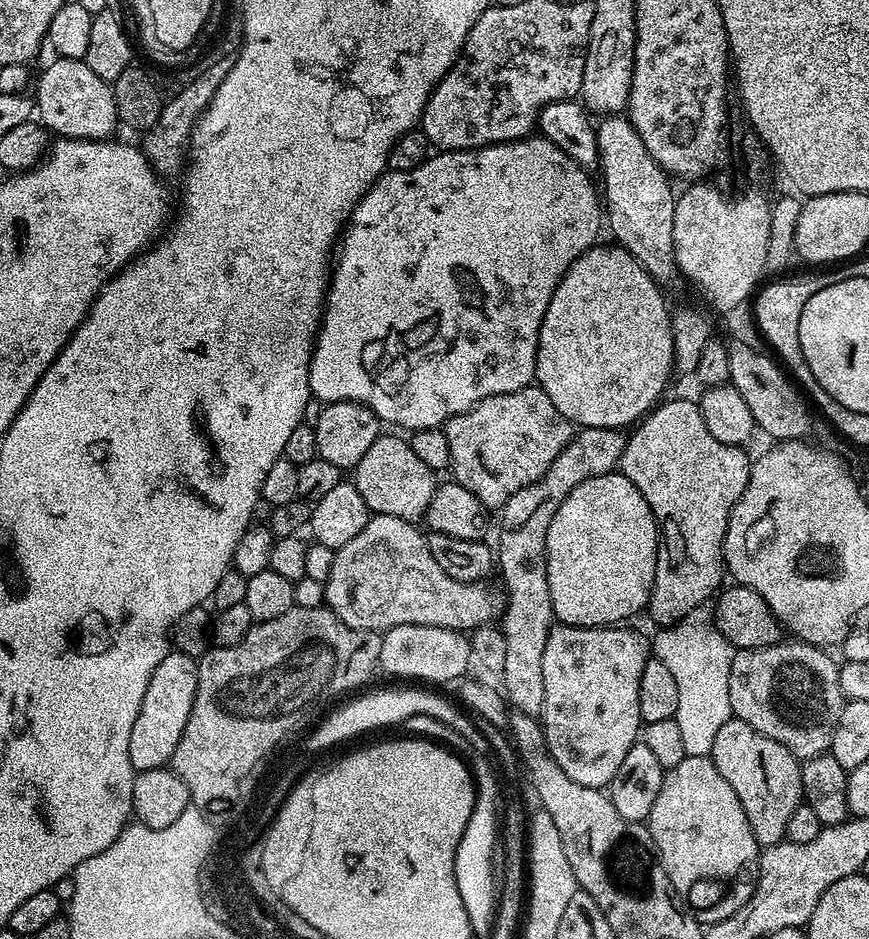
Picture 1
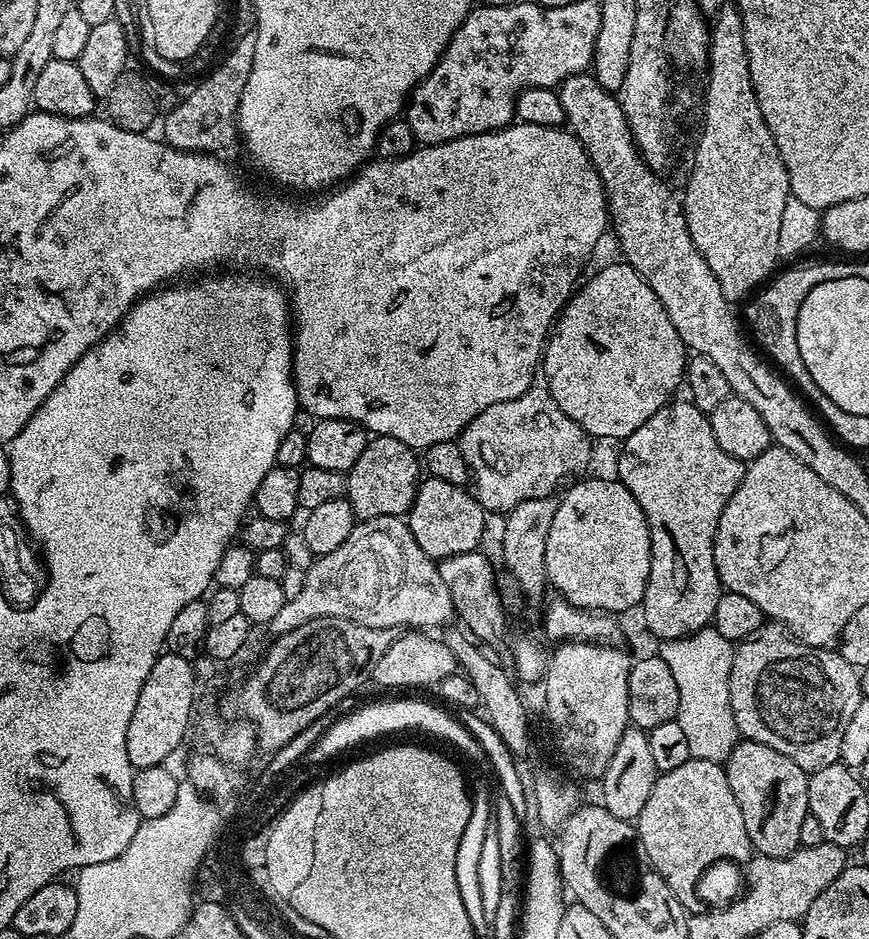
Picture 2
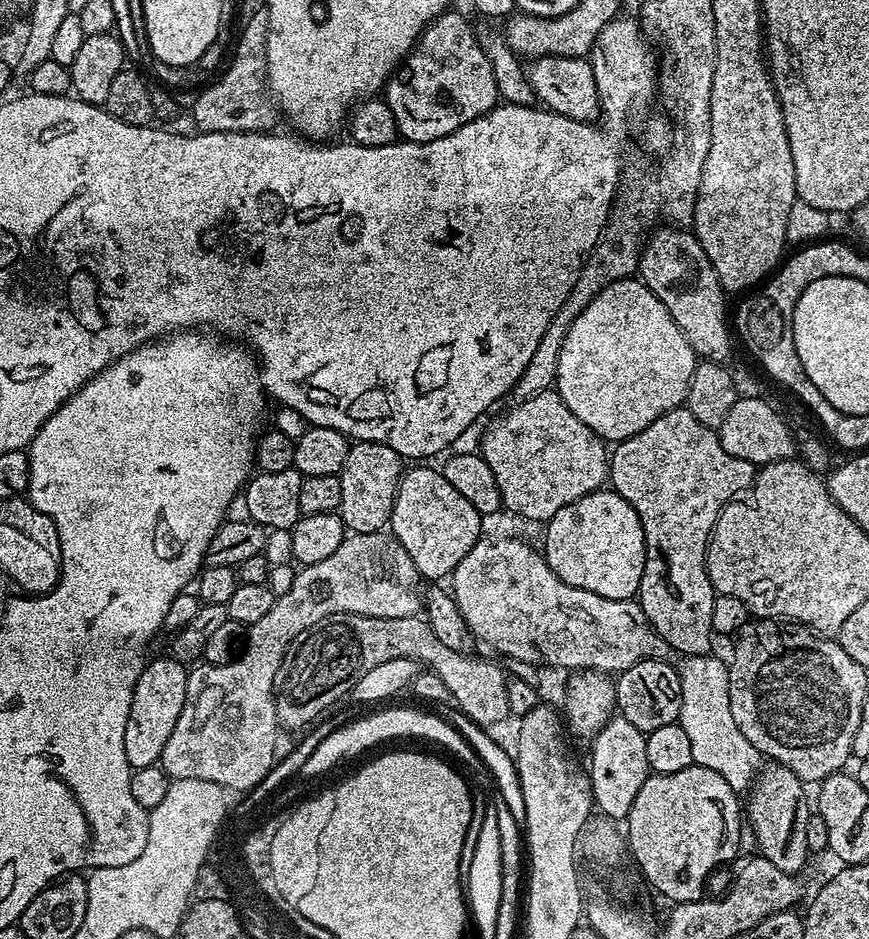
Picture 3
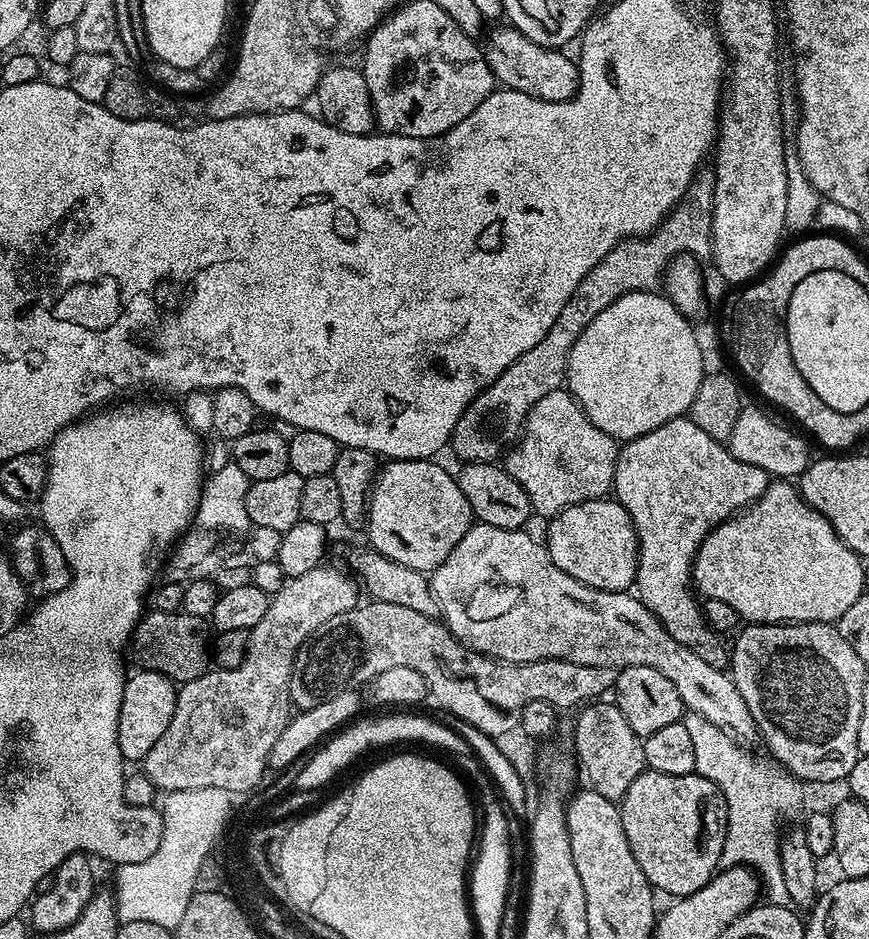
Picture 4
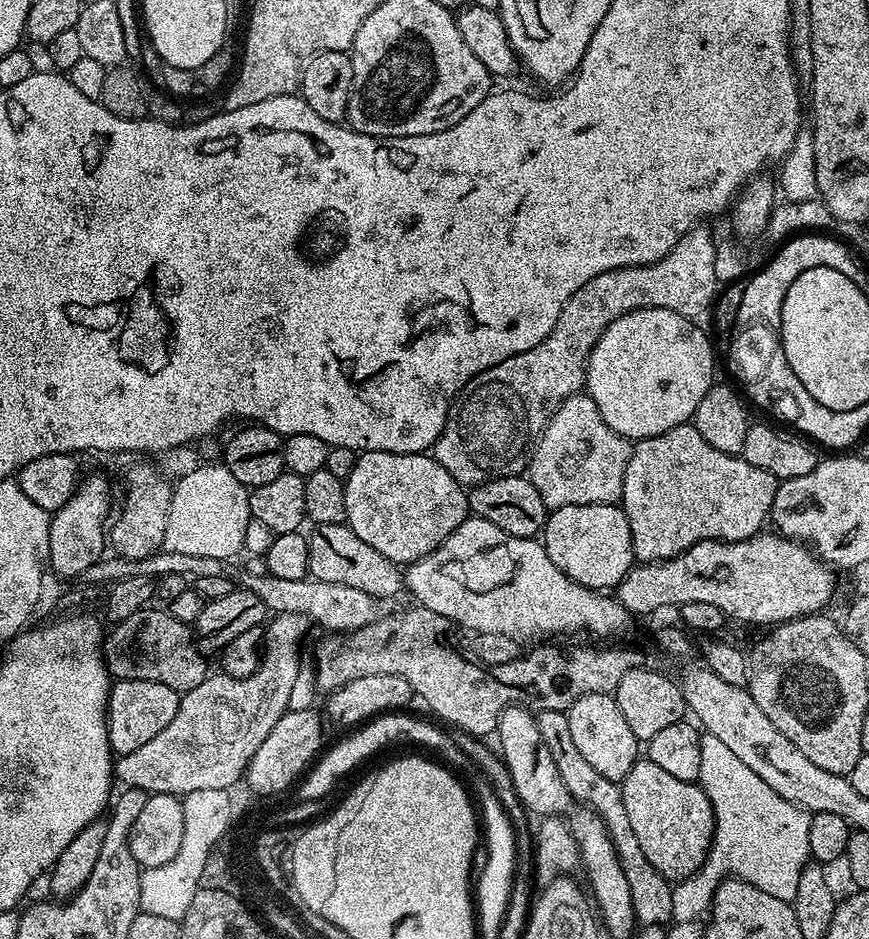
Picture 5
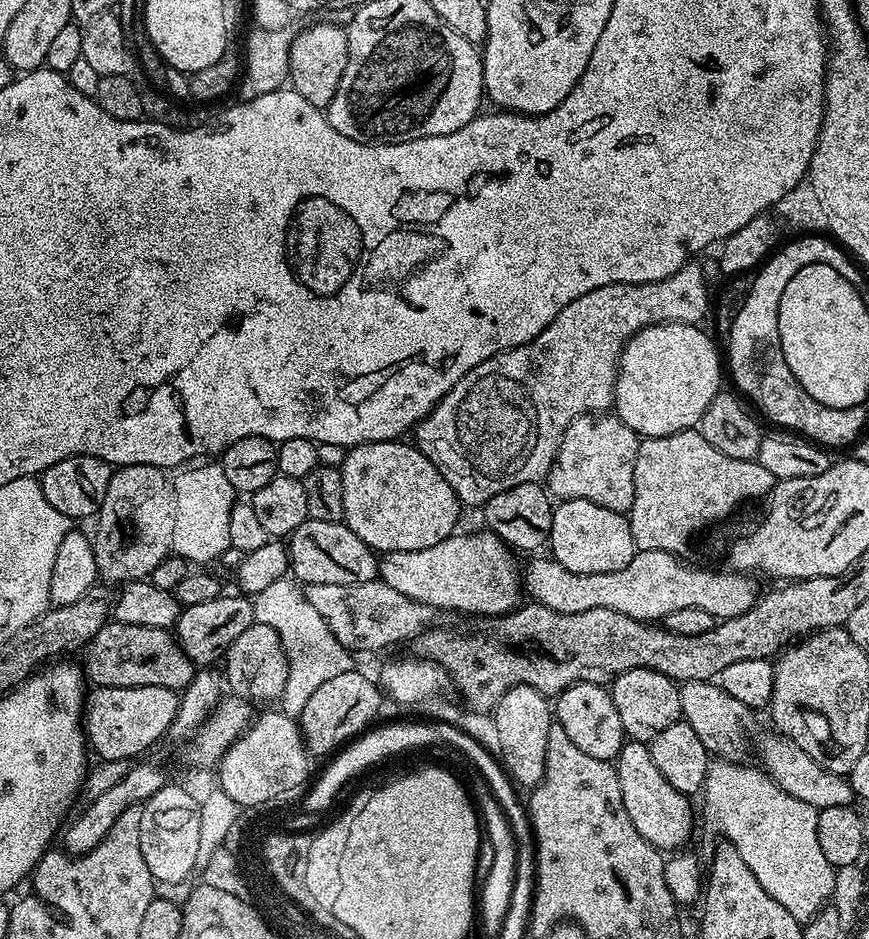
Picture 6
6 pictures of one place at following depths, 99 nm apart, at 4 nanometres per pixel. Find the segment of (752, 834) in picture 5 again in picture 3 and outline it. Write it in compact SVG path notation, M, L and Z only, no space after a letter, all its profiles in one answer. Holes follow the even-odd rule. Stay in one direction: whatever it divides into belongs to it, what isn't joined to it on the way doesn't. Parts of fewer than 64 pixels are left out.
M716 654L690 656L683 663L678 668L682 682L682 710L678 722L690 737L692 762L722 774L738 794L747 793L761 771L762 753L738 730L738 722L734 722L728 693L728 665Z

